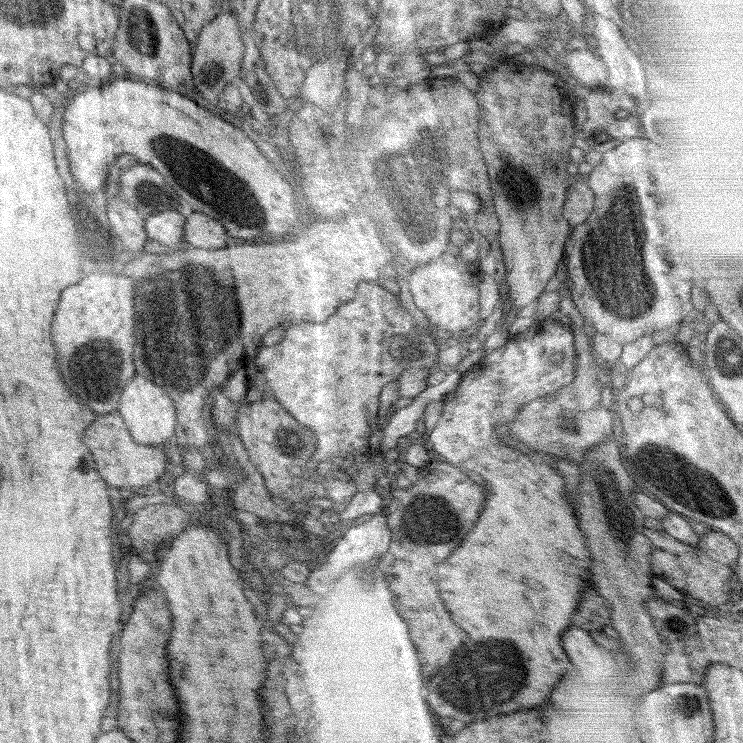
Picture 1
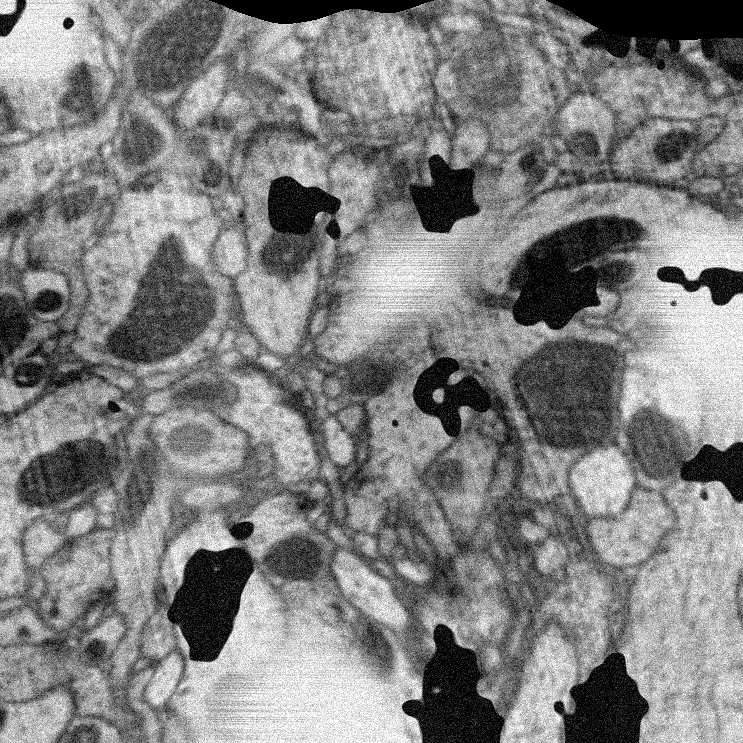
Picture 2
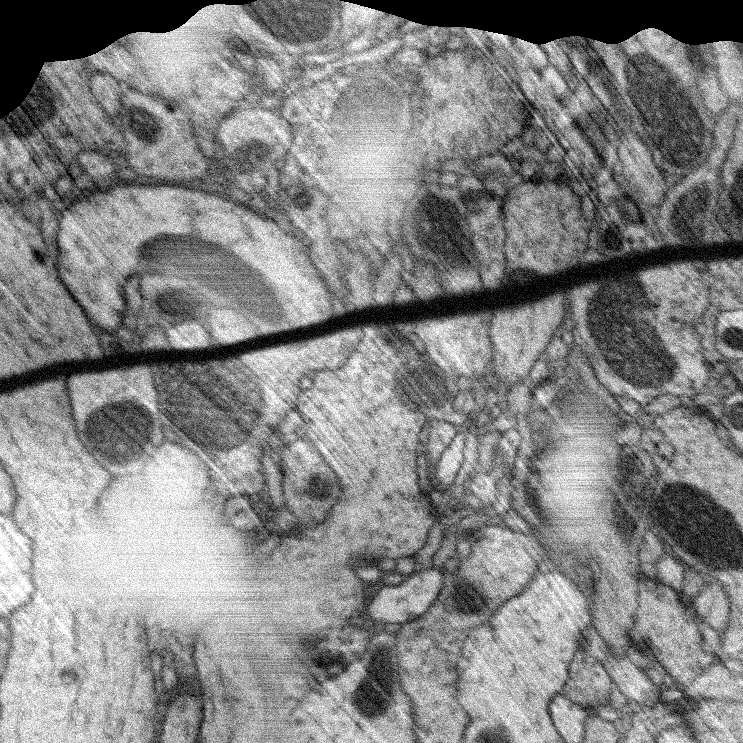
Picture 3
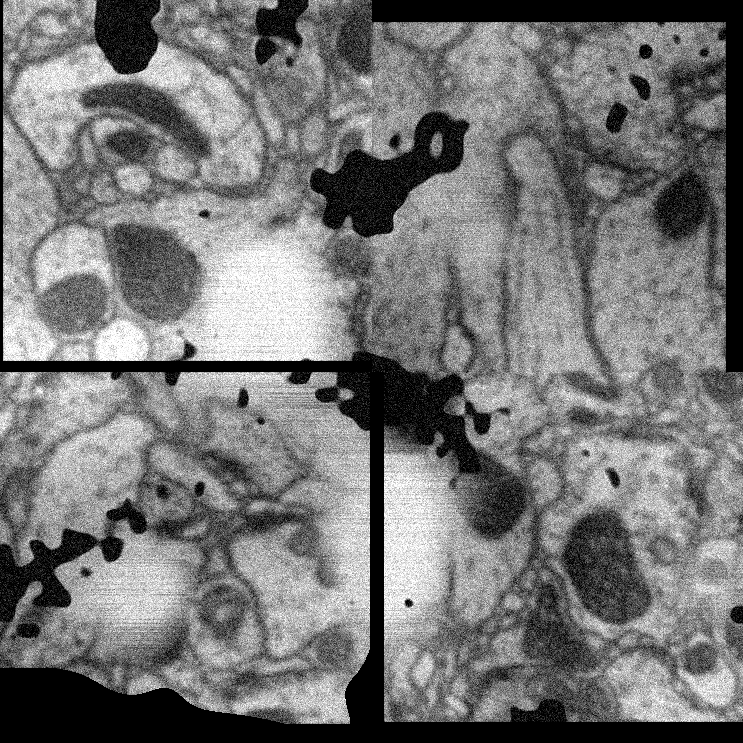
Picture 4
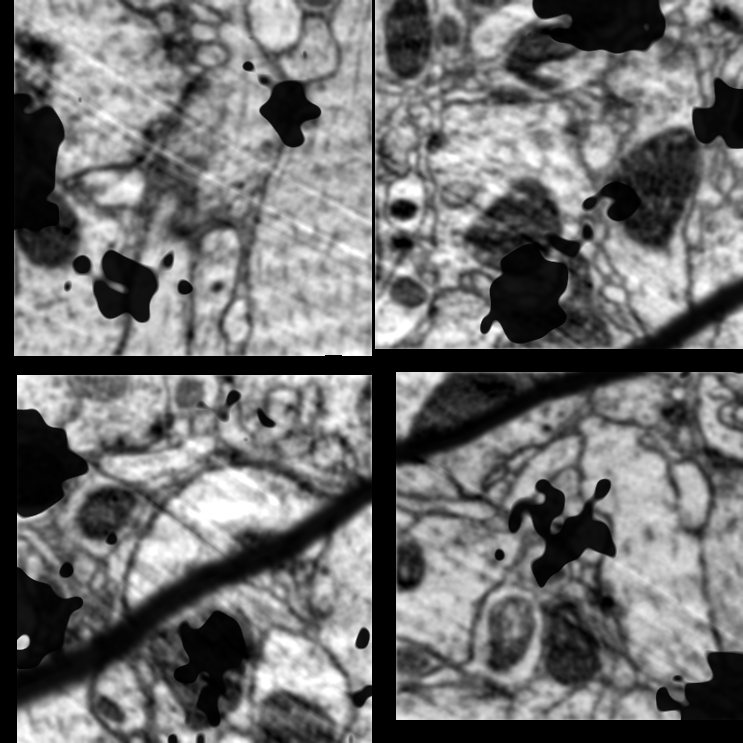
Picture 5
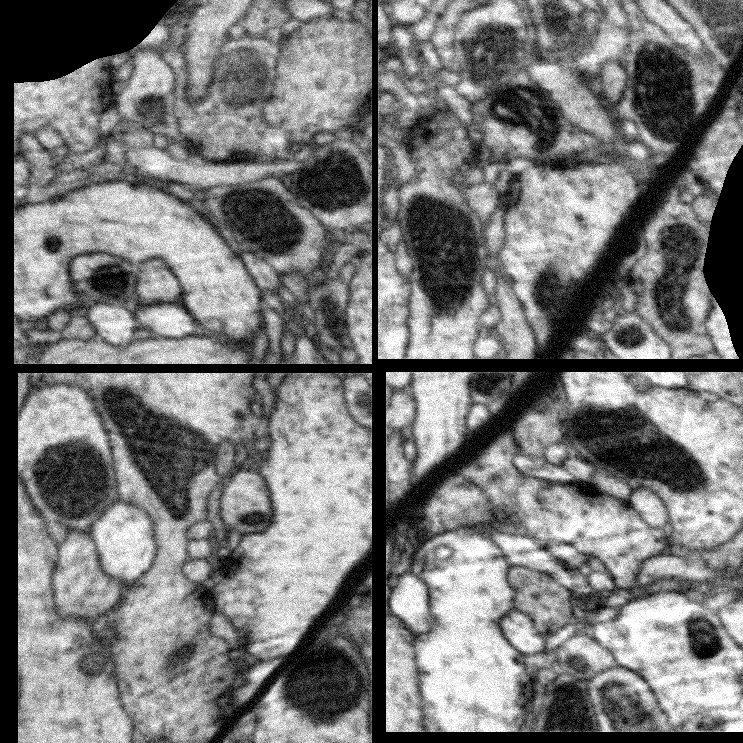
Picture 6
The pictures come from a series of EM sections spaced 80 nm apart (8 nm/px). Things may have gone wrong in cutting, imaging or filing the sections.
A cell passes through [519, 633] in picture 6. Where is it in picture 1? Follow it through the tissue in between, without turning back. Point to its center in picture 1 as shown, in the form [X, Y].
[595, 663]

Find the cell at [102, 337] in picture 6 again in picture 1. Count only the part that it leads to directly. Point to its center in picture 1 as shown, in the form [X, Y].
[167, 228]

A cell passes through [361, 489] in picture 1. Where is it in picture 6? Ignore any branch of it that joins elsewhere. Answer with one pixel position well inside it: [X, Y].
[284, 585]

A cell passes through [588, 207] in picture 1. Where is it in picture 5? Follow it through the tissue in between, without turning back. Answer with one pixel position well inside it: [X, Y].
[600, 145]

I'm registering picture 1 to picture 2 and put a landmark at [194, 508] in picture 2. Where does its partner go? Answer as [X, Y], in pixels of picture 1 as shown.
[542, 489]

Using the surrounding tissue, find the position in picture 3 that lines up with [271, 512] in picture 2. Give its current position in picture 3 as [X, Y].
[503, 546]

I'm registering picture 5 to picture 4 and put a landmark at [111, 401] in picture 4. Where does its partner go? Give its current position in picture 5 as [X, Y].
[607, 396]

